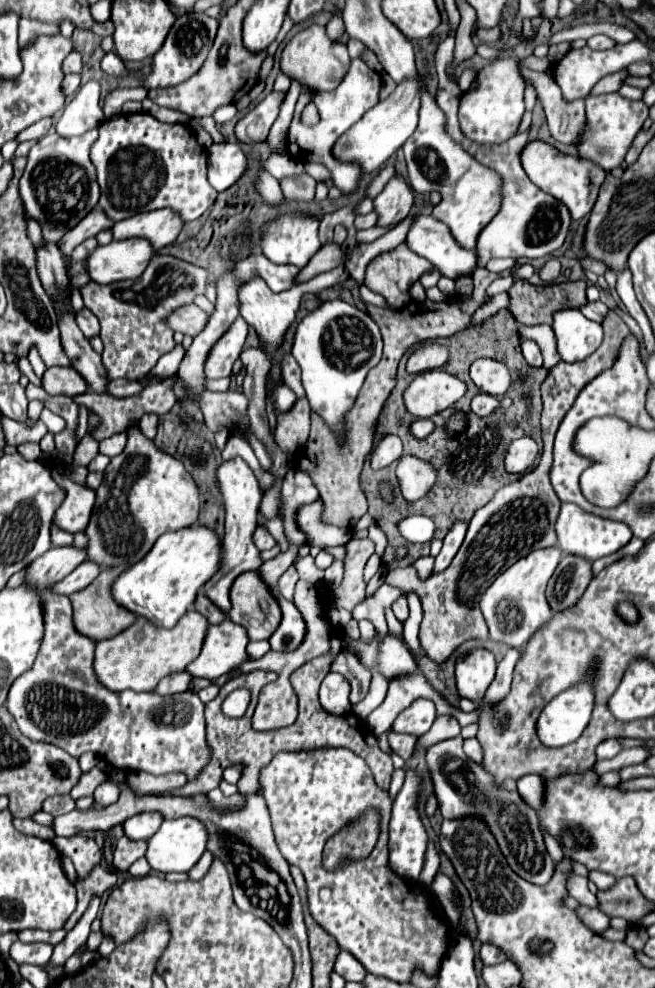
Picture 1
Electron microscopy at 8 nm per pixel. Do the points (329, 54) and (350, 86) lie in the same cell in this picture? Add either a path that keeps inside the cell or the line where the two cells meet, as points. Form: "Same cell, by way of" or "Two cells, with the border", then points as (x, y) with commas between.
Two cells, with the border (304, 89), (308, 89), (313, 94), (335, 90), (340, 85), (340, 82), (342, 82), (342, 80), (344, 79), (346, 72), (349, 70), (351, 59)

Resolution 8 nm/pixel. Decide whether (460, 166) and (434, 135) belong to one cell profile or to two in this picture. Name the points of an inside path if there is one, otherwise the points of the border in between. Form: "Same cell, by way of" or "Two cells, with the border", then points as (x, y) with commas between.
Same cell, by way of (447, 153)

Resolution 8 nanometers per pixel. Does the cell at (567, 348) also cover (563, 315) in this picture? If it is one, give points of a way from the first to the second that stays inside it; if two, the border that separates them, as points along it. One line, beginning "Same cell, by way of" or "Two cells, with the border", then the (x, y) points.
Same cell, by way of (569, 332)

